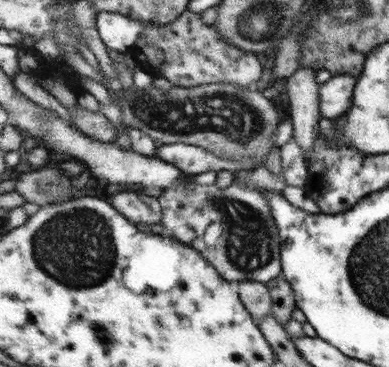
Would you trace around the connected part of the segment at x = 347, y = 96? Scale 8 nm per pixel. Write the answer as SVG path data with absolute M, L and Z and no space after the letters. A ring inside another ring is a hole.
M336 75L319 87L320 116L323 118L338 118L347 113L353 99L353 89L357 76Z

